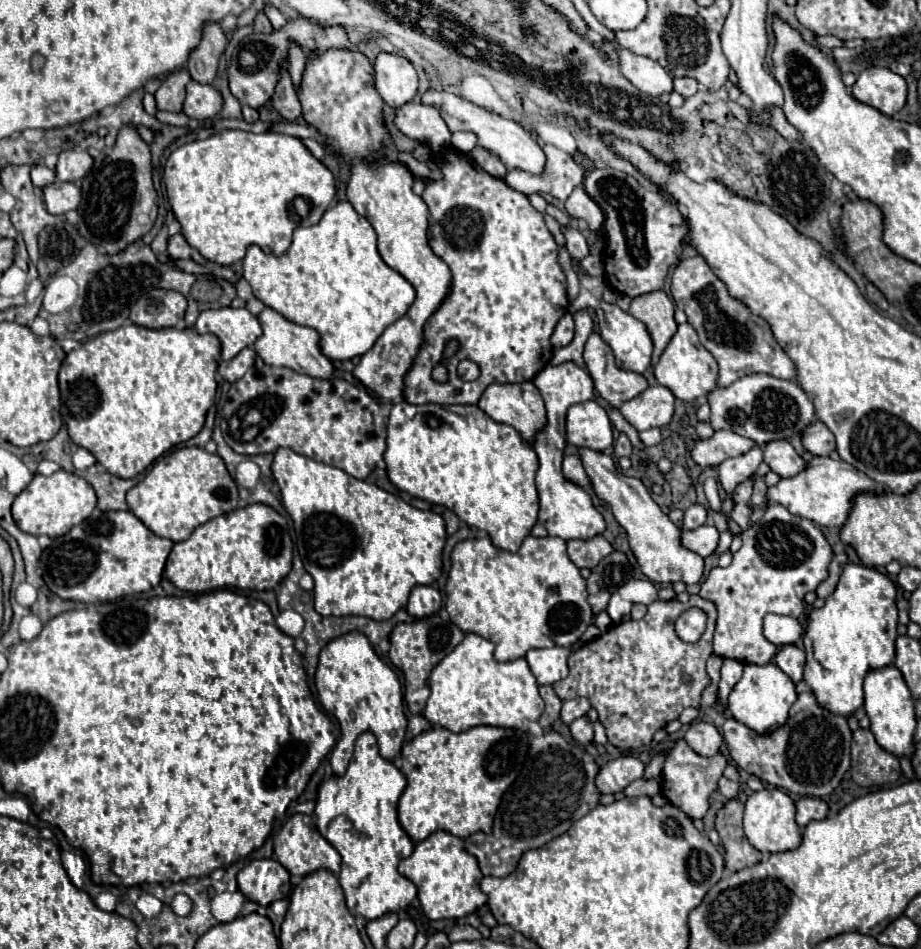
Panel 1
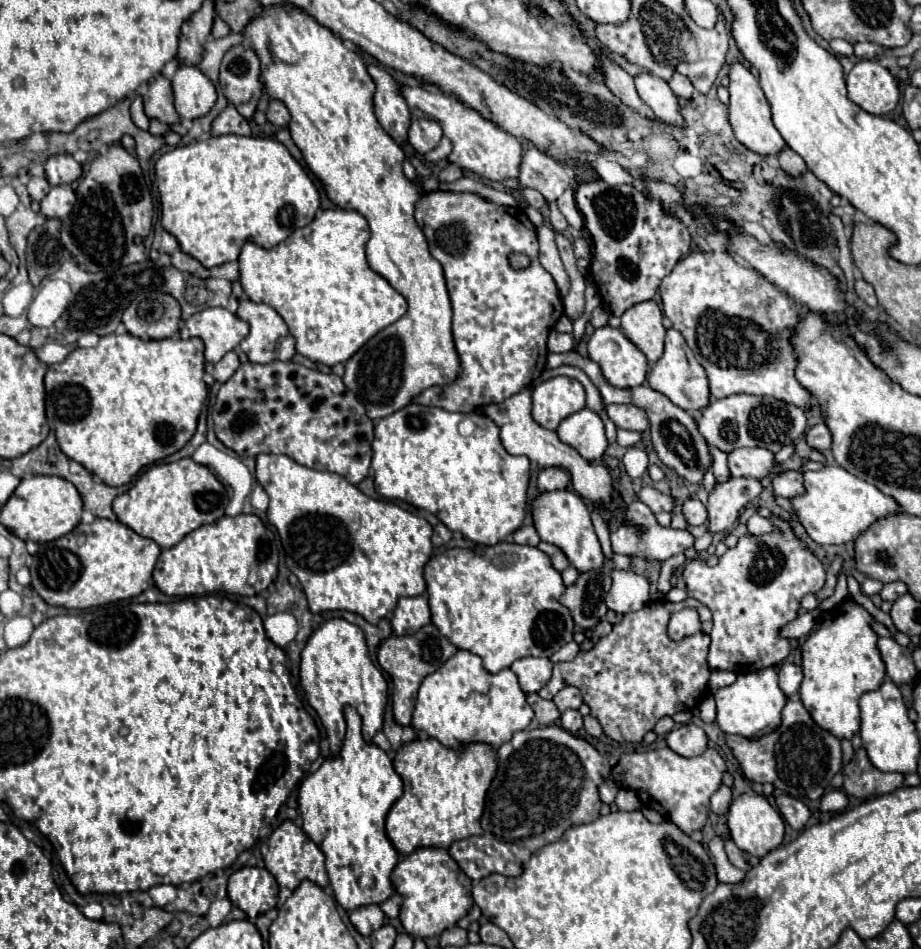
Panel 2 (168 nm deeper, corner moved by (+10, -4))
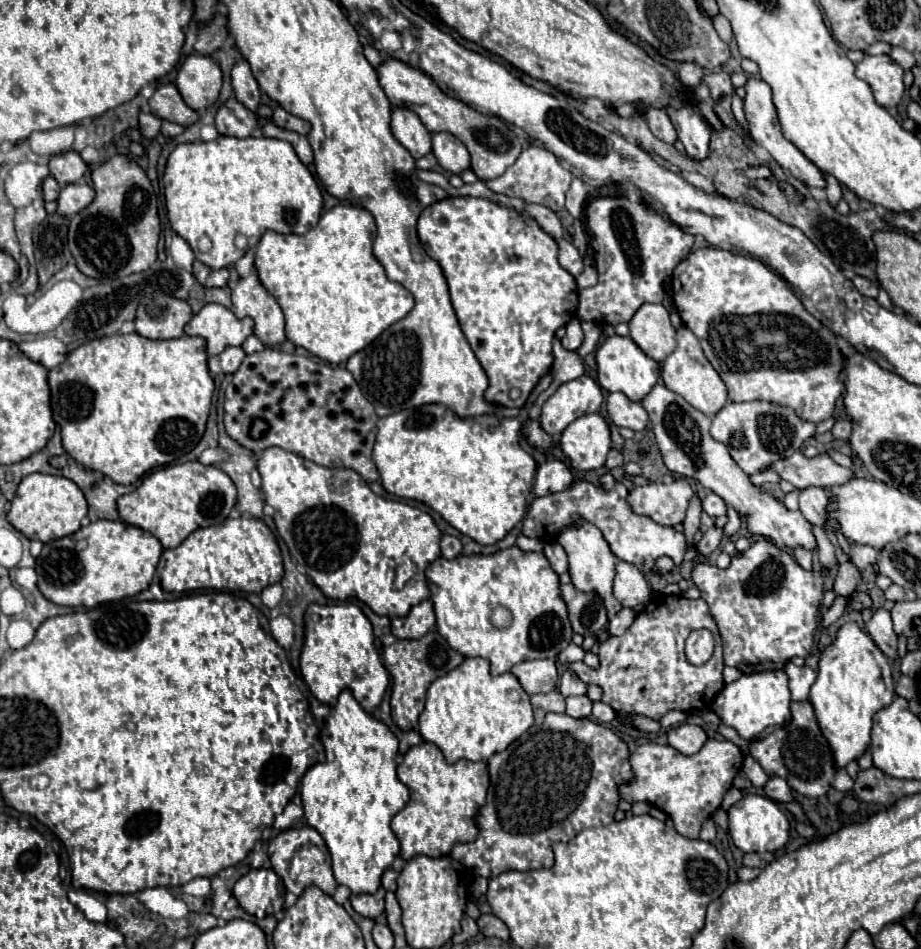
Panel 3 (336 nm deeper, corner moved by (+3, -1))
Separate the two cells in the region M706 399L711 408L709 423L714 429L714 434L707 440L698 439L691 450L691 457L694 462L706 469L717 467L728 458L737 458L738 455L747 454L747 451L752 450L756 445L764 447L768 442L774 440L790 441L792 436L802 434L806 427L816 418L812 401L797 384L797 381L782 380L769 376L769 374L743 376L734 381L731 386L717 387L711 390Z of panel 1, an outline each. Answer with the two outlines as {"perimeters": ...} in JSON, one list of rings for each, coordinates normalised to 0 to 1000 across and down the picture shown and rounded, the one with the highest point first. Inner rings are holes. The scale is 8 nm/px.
{"perimeters":[[[[835,394],[807,396],[797,401],[794,407],[779,408],[772,411],[767,420],[772,430],[770,446],[775,454],[793,453],[793,455],[821,466],[824,471],[830,471],[834,466],[840,464],[858,465],[860,459],[871,457],[875,450],[886,440],[882,423],[875,417],[869,406],[865,405],[865,401],[849,400],[835,396]]],[[[793,453],[775,454],[771,463],[758,463],[750,474],[750,482],[764,493],[779,492],[790,483],[800,483],[811,478],[811,475],[821,471],[821,466],[793,455]]]]}

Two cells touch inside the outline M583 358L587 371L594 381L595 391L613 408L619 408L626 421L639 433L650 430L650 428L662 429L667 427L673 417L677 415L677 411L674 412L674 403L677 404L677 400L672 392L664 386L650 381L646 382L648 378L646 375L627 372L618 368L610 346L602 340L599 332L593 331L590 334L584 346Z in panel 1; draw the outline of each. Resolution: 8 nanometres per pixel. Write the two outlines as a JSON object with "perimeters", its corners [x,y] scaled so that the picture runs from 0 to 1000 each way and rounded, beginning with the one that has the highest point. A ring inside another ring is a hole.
{"perimeters":[[[[650,350],[641,352],[633,371],[633,377],[645,401],[646,412],[666,430],[672,430],[685,419],[705,409],[704,396],[676,391],[668,384],[666,371],[654,358]]],[[[707,404],[696,415],[678,424],[672,432],[680,444],[695,456],[706,451],[724,450],[735,437],[732,425],[735,426],[735,421],[725,409]]]]}

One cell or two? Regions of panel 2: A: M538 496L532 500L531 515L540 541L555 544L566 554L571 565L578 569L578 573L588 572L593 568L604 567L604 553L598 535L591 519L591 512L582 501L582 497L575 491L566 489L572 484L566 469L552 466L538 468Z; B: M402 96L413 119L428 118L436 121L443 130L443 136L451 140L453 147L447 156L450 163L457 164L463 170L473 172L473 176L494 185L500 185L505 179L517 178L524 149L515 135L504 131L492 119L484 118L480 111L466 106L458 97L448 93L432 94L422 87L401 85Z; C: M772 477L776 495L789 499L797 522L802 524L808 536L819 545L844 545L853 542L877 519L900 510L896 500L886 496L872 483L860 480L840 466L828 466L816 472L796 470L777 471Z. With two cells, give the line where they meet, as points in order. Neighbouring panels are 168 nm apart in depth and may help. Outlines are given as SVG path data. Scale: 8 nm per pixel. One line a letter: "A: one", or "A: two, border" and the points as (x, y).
A: two, border (565, 489), (551, 490), (538, 491)
B: one
C: two, border (803, 473), (803, 490), (789, 499)

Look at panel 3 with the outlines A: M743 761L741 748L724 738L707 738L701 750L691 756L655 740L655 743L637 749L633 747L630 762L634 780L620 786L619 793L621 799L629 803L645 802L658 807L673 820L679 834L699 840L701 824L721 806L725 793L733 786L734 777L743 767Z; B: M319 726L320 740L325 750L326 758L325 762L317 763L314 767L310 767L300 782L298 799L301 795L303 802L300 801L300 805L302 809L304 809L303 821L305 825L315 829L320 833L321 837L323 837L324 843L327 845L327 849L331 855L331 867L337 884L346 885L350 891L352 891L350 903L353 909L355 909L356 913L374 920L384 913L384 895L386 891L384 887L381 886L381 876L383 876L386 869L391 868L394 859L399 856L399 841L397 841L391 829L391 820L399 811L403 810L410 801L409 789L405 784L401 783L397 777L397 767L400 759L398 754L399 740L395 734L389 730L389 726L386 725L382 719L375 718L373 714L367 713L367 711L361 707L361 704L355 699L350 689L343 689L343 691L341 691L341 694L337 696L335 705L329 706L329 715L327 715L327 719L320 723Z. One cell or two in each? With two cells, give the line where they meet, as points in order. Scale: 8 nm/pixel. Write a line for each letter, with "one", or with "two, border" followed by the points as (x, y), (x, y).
A: one
B: two, border (380, 885), (374, 892), (352, 894)

